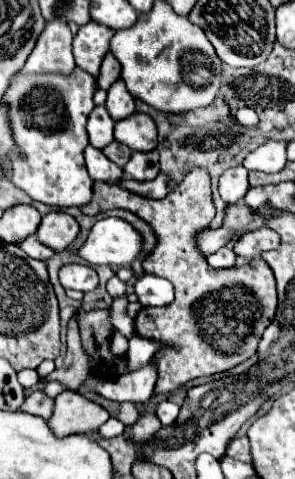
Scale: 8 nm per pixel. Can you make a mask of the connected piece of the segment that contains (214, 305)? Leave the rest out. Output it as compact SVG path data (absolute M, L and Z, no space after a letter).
M191 169L185 175L185 179L179 183L179 187L173 193L169 193L165 199L145 199L141 195L135 195L135 193L123 189L119 181L117 183L97 181L93 185L93 199L87 205L83 205L81 211L85 215L97 215L97 213L109 211L109 209L127 209L151 225L151 229L157 237L157 245L153 247L151 255L143 261L143 269L149 275L169 279L175 287L175 301L171 305L147 307L147 309L141 309L139 315L135 317L135 331L141 337L179 345L177 351L163 349L157 353L159 379L155 385L155 393L169 393L169 391L177 389L179 385L193 381L197 377L227 371L227 369L239 365L241 361L249 359L253 353L257 353L257 343L259 343L263 331L267 329L267 325L271 323L271 319L275 317L275 309L277 309L275 277L273 277L273 271L269 269L269 265L261 259L253 259L251 263L247 263L243 267L213 269L207 265L205 257L199 255L199 251L195 247L195 233L209 227L215 217L215 205L213 205L213 197L211 197L211 177L209 177L207 169Z

